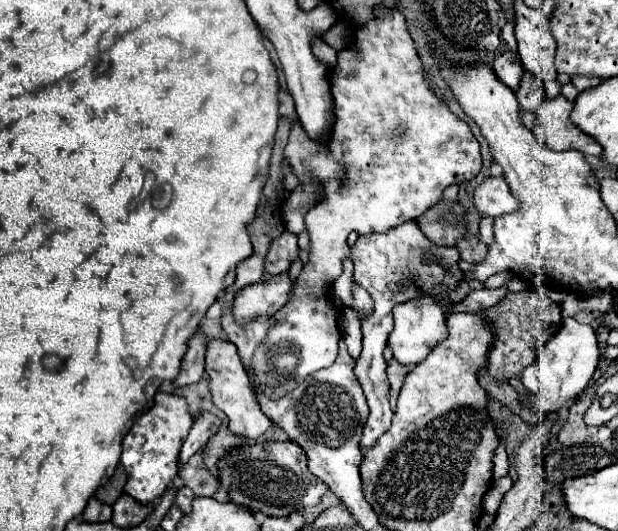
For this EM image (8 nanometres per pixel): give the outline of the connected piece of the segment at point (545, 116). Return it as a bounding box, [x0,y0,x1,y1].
[537,96,601,158]

